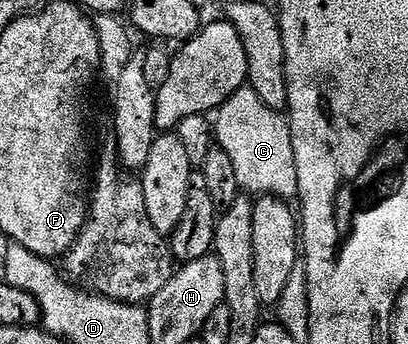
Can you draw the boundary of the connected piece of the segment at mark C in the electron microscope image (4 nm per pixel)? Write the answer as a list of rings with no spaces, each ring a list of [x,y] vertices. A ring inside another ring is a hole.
[[[242,88],[236,90],[225,103],[217,107],[213,133],[216,145],[221,146],[223,152],[227,152],[227,156],[231,156],[235,163],[235,176],[239,176],[242,191],[253,196],[272,196],[286,200],[297,198],[299,172],[295,168],[295,148],[291,144],[288,117],[282,111],[267,108],[267,104],[263,104],[263,100],[259,100],[259,96],[255,96],[253,90]]]

